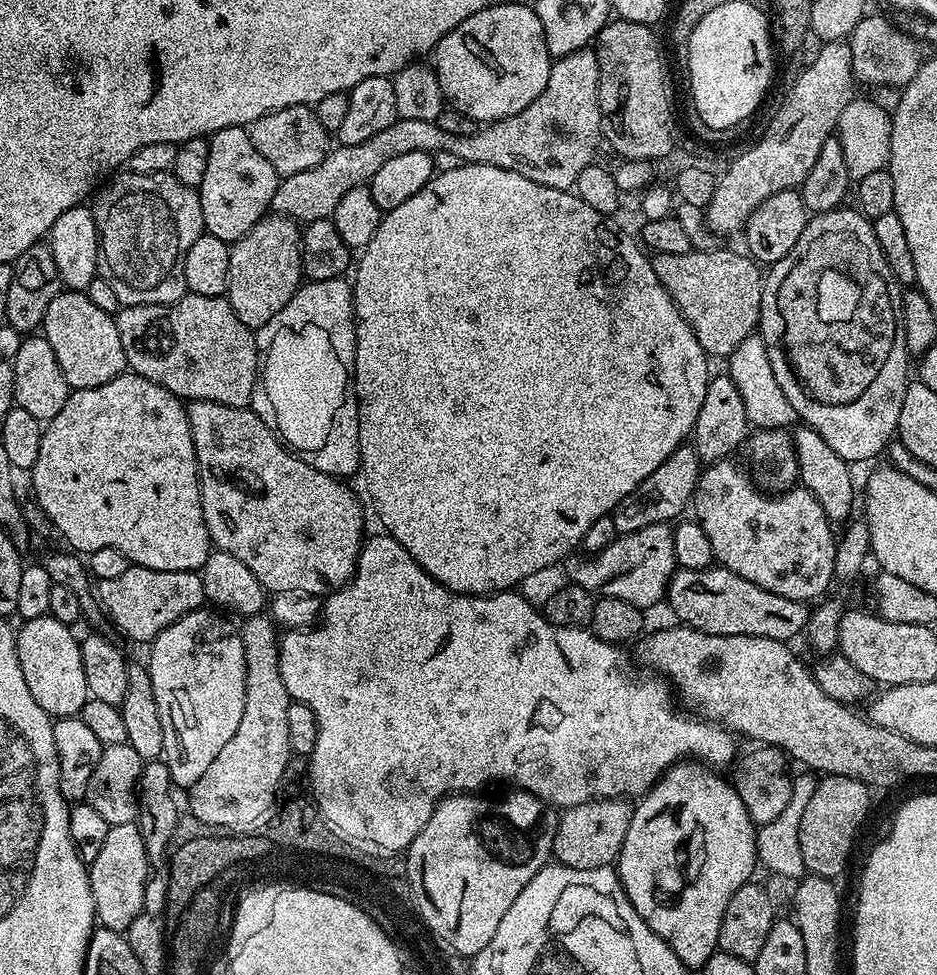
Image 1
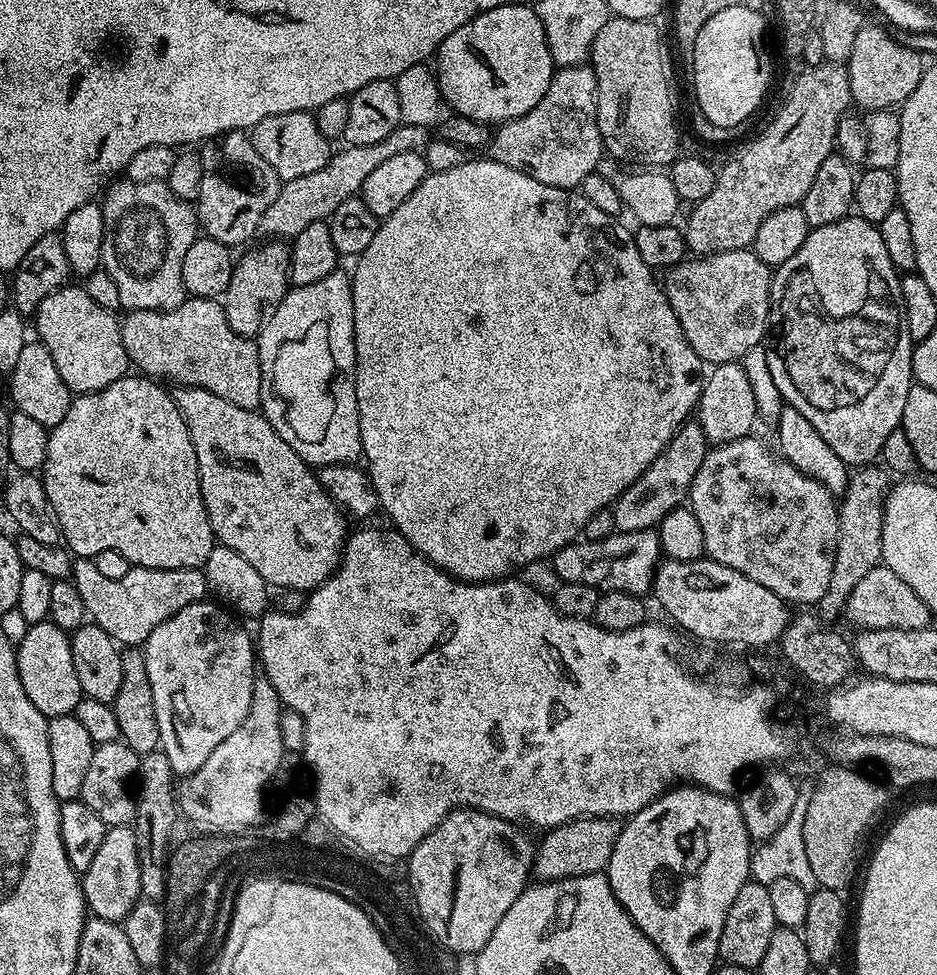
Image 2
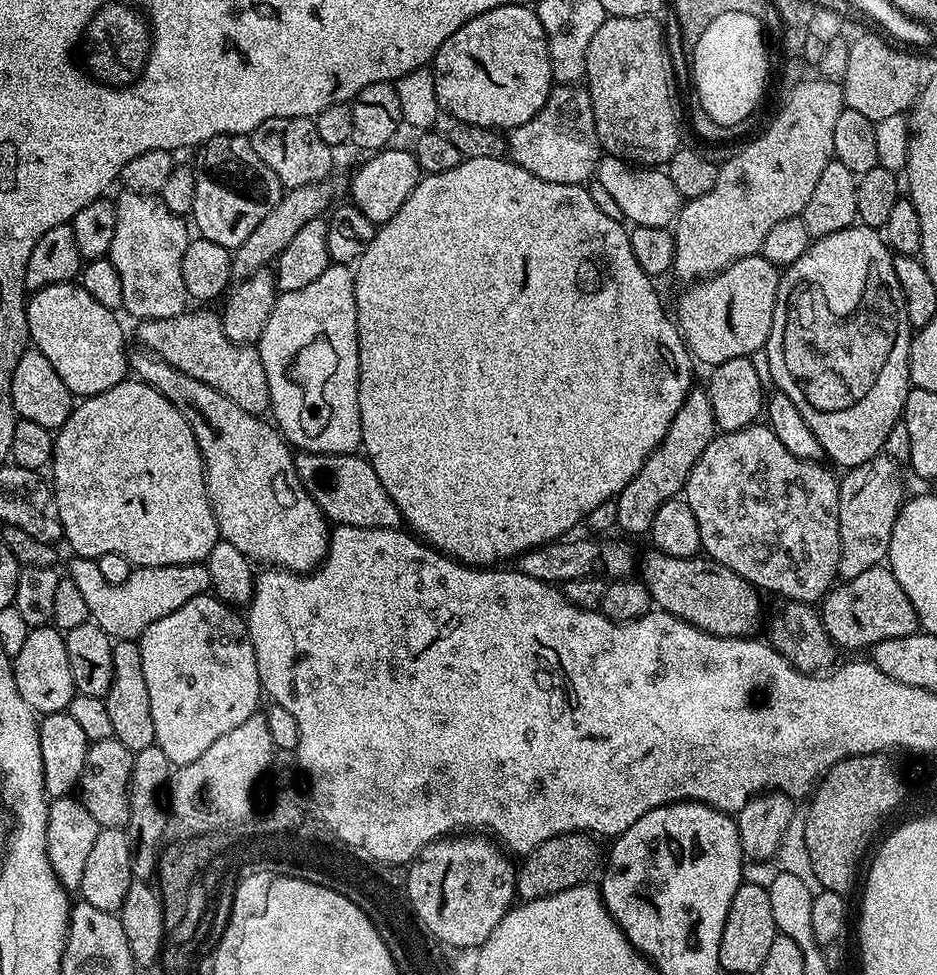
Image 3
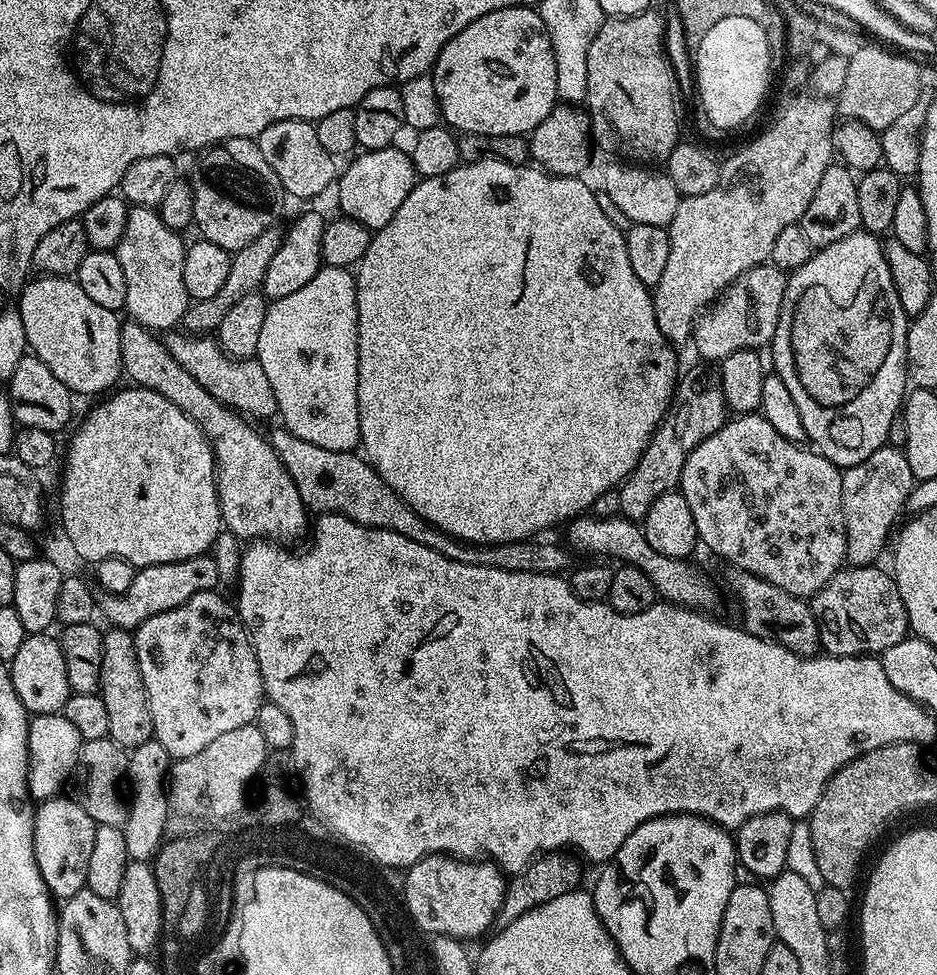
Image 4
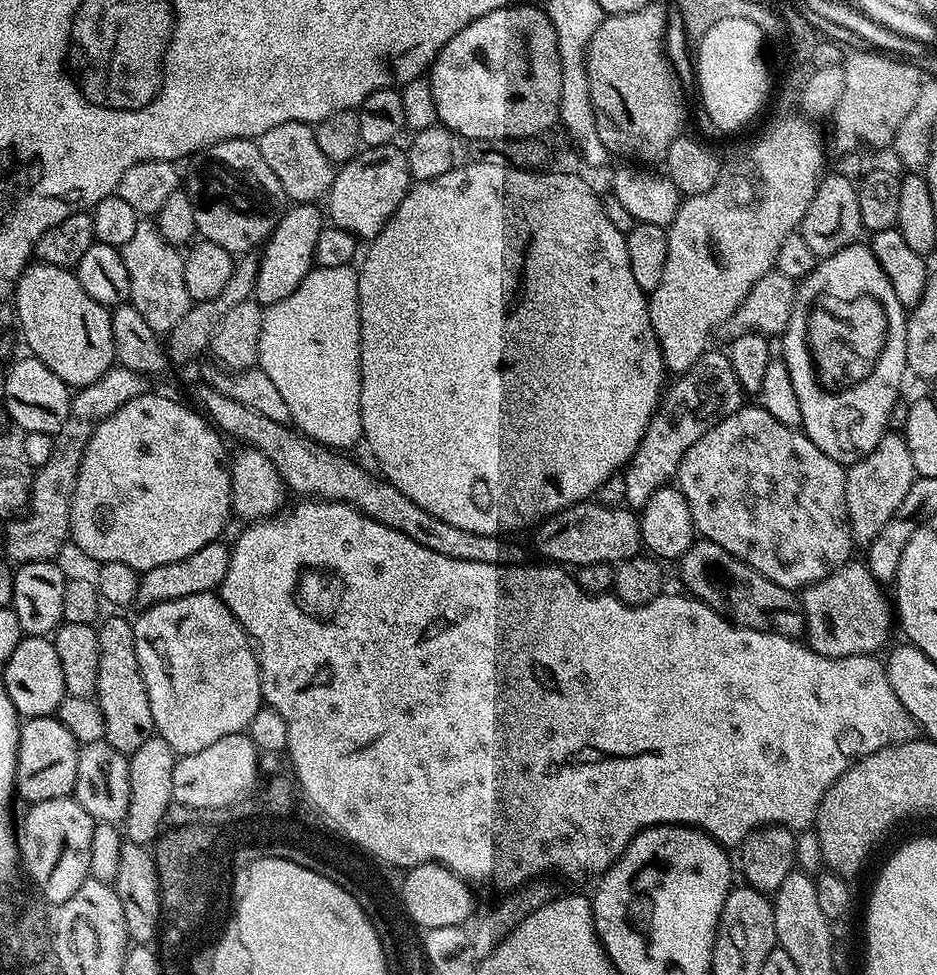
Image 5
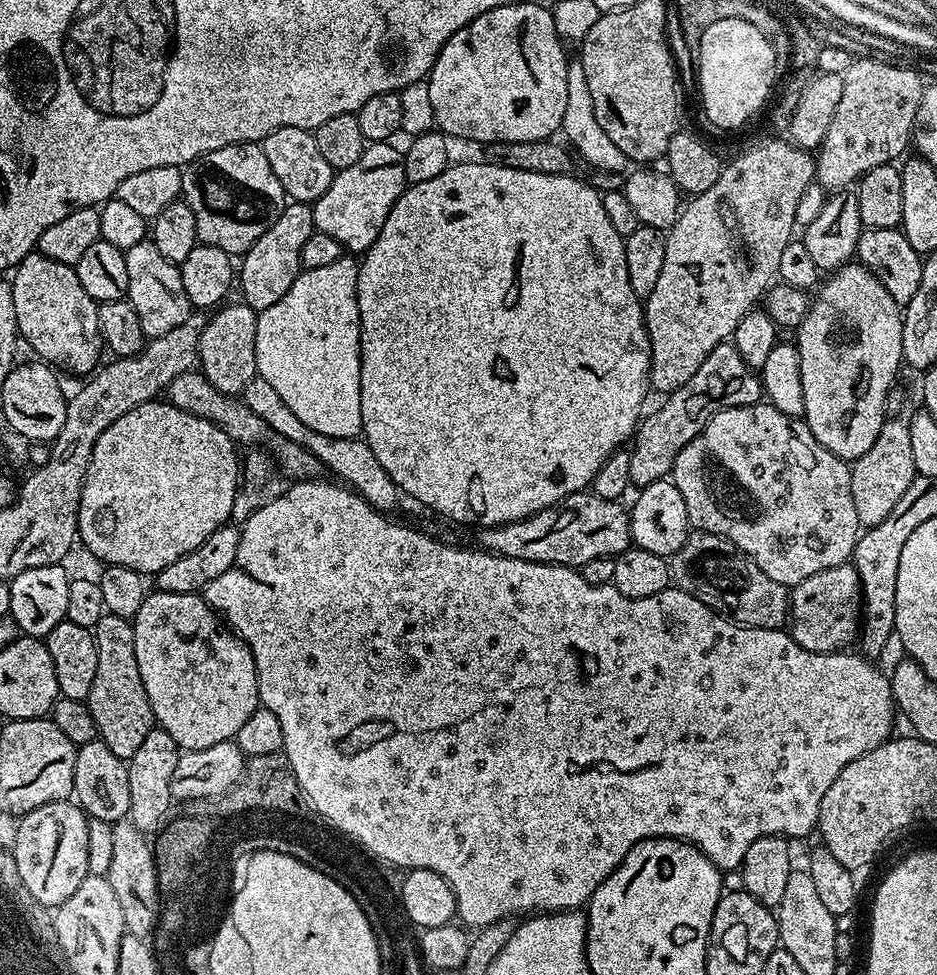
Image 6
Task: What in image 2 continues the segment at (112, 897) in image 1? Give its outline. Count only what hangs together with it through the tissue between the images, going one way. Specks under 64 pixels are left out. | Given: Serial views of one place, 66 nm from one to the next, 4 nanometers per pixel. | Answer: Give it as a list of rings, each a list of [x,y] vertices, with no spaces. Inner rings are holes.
[[[123,824],[109,828],[102,838],[102,846],[94,853],[90,862],[90,870],[82,873],[84,886],[84,902],[92,916],[103,920],[122,922],[134,910],[134,906],[142,898],[142,870],[138,866],[138,846],[136,845],[135,827]]]

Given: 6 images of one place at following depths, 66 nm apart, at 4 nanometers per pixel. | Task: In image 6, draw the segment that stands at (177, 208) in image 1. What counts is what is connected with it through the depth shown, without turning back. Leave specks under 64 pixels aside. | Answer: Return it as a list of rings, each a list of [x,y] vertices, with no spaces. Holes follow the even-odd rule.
[[[148,238],[138,242],[138,246],[126,249],[124,257],[126,274],[130,277],[126,299],[134,306],[138,322],[142,322],[145,337],[161,336],[166,334],[166,330],[174,330],[174,326],[182,326],[182,322],[193,315],[194,309],[186,298],[186,290],[182,290],[179,267],[162,258],[162,254],[158,254],[158,246],[154,246]]]

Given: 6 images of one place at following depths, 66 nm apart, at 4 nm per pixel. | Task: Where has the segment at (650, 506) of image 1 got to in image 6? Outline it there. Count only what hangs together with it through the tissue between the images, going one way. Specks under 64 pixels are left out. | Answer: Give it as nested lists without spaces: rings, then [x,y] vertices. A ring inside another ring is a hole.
[[[731,342],[714,346],[710,354],[706,354],[706,362],[698,366],[694,378],[686,382],[678,390],[667,393],[663,397],[664,405],[641,419],[630,441],[630,478],[637,489],[650,486],[650,482],[665,479],[674,466],[674,458],[682,454],[682,446],[686,446],[710,422],[714,414],[724,408],[737,408],[761,403],[764,388],[760,377],[738,354]]]

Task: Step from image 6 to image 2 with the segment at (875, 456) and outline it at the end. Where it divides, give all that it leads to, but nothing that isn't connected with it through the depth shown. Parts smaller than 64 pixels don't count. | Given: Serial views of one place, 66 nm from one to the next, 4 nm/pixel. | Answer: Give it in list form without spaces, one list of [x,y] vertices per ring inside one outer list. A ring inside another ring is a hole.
[[[860,466],[849,475],[846,490],[838,500],[840,521],[838,550],[834,554],[834,574],[830,574],[830,586],[818,605],[818,615],[824,622],[836,619],[839,621],[843,617],[844,607],[854,586],[858,586],[862,577],[870,574],[870,570],[881,563],[882,518],[884,499],[888,497],[889,487],[889,473],[880,466]]]

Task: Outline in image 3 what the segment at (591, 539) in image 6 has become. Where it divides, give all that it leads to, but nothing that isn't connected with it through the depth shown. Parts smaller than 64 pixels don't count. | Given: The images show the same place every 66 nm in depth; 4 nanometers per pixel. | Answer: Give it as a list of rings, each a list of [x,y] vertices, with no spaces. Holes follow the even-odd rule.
[[[648,550],[639,557],[638,576],[650,590],[652,603],[659,611],[674,614],[698,626],[698,630],[726,638],[748,638],[760,624],[761,593],[746,578],[716,560],[700,554],[674,558],[665,552]]]

